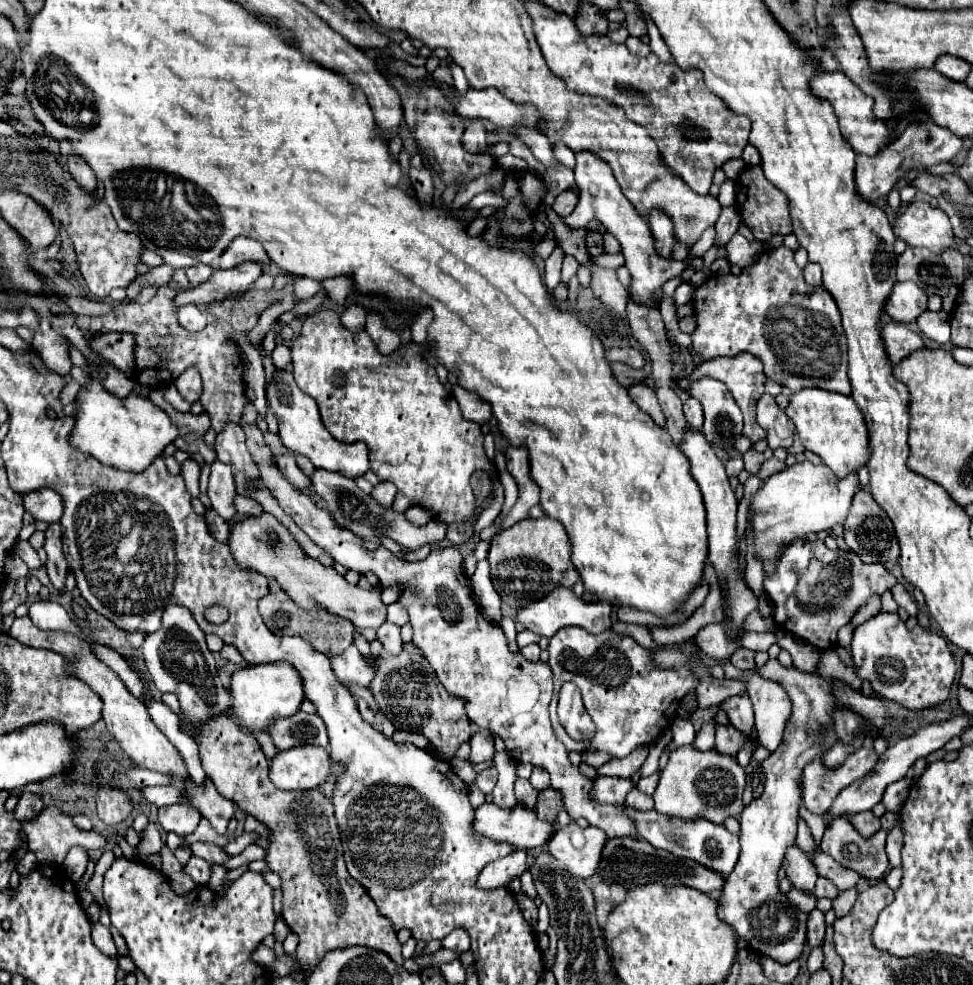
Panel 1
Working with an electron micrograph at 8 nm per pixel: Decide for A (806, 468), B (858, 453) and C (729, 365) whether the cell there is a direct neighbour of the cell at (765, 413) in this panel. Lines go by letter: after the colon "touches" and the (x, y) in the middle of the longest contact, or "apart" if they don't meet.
A: apart
B: touches (790, 421)
C: touches (756, 416)

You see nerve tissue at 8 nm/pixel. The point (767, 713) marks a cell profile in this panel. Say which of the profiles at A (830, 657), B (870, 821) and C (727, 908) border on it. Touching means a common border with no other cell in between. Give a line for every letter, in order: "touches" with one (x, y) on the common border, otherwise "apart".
A: apart
B: apart
C: touches (789, 700)

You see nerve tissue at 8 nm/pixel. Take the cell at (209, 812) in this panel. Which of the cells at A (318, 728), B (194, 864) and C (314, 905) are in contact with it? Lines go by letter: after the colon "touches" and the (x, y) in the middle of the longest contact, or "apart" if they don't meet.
A: apart
B: apart
C: touches (219, 792)

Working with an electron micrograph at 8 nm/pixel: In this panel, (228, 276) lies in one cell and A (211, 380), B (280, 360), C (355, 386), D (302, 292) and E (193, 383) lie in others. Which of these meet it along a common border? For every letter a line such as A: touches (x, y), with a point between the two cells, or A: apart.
A: touches (173, 297)
B: apart
C: apart
D: apart
E: apart

